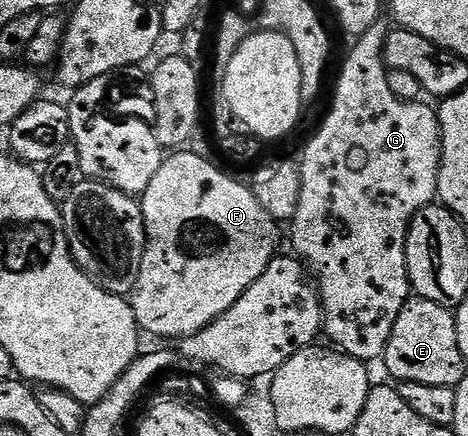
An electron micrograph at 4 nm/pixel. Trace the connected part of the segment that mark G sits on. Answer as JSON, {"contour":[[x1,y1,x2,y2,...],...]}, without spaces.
{"contour":[[376,23,369,27,354,42,355,45,347,53,343,66,339,69,339,82,335,85,335,98,331,101,331,110,323,121,323,126,315,133,315,138,307,145,303,153,303,161,299,165,301,175,301,199,297,203,297,211,291,216,289,228,291,228,291,249,298,260,302,261,309,270,314,284,319,291,319,299,323,303,323,333,328,337,330,344,336,350,348,353,364,363,378,362,383,356,389,343,389,335,393,335,393,323,397,323,397,315,401,315,401,307,412,296,411,280,407,274,407,232,411,226,411,220,426,205,436,200,439,191,439,164,443,158,443,136,439,130,439,114,434,108,423,105,422,100,402,101,393,95,389,87,389,72,387,64,383,62,383,47,389,32,388,26]]}

